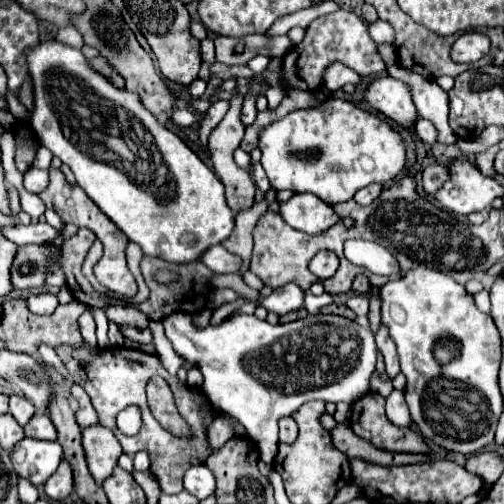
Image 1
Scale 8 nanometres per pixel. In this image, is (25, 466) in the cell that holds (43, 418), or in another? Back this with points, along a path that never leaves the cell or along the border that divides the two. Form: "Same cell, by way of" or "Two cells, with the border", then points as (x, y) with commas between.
Two cells, with the border (24, 437), (32, 437), (33, 439), (51, 441), (56, 440)

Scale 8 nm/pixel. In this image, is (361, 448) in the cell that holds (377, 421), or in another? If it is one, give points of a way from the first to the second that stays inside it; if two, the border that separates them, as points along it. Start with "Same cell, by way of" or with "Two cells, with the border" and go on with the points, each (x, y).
Two cells, with the border (348, 424), (357, 437), (370, 441), (370, 444), (375, 445), (379, 449), (397, 453), (428, 454), (428, 456), (432, 457)

